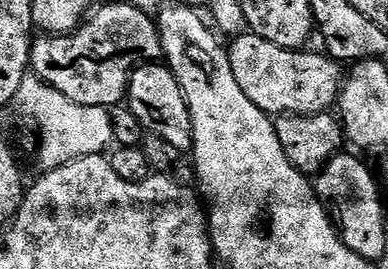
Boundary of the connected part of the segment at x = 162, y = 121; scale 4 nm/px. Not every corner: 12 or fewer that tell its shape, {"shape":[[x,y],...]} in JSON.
{"shape":[[166,63],[140,64],[125,103],[150,135],[192,151],[189,106]]}

